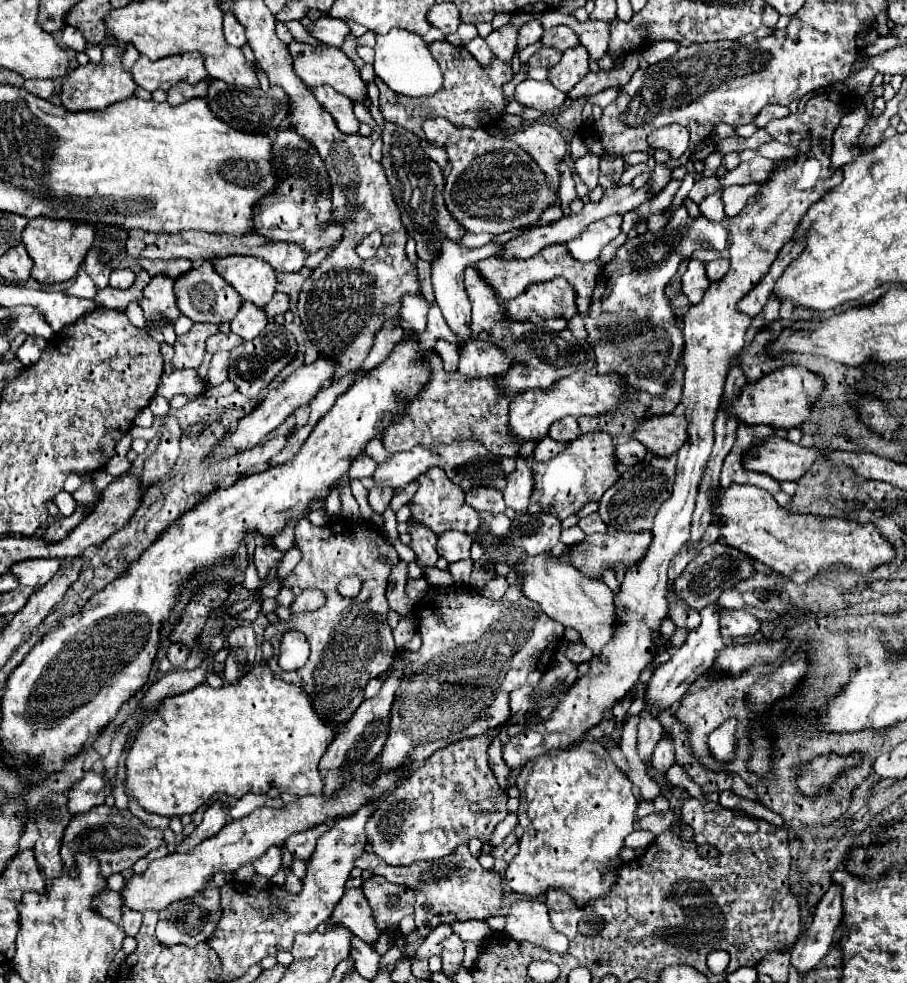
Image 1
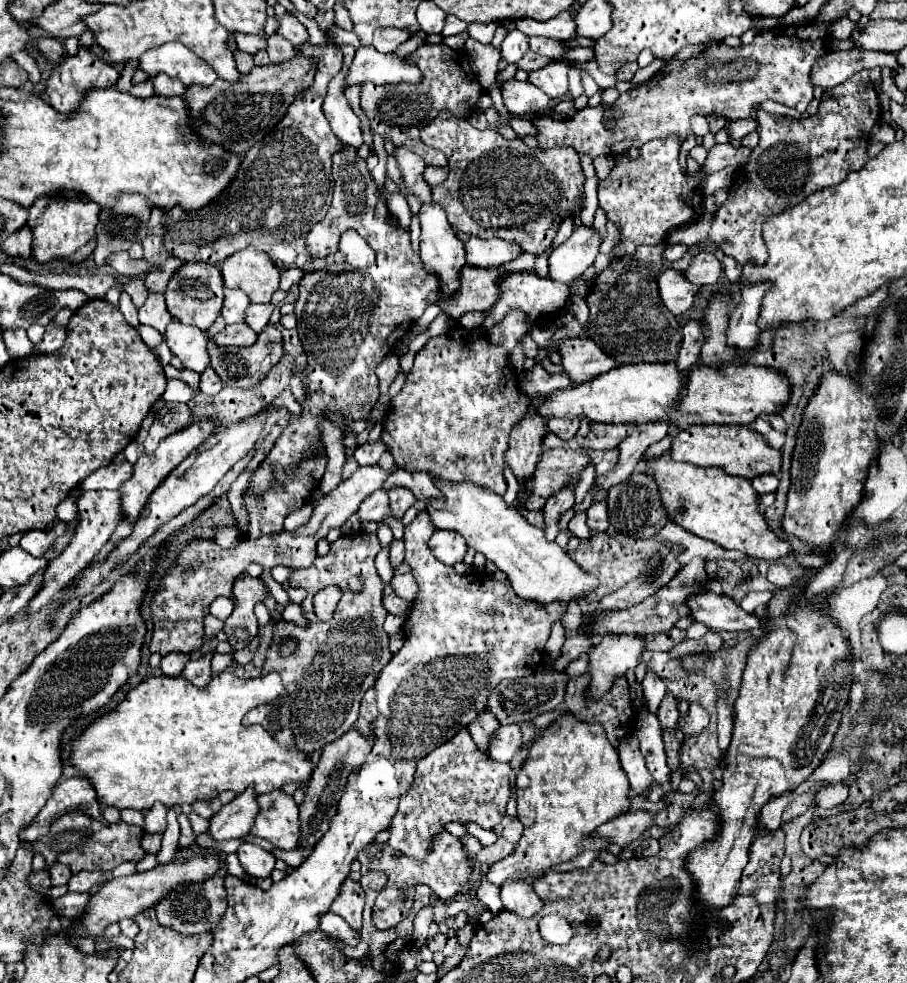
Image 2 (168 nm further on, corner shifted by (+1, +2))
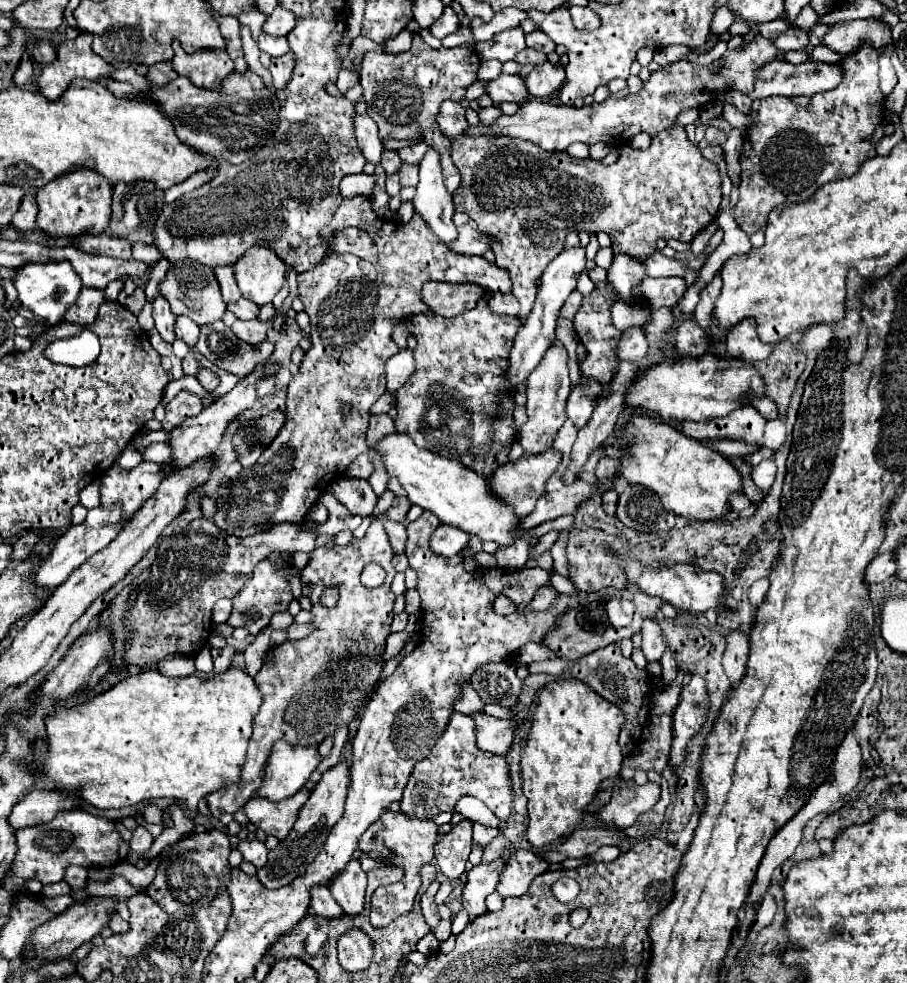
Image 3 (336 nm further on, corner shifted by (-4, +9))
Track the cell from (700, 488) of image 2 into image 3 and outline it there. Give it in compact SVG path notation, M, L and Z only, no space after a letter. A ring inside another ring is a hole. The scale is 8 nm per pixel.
M633 415L621 439L605 447L605 455L621 459L619 473L623 473L629 483L649 487L659 495L667 511L687 519L721 521L731 513L729 495L743 493L743 479L725 455L647 415ZM619 445L627 445L629 449L619 455Z

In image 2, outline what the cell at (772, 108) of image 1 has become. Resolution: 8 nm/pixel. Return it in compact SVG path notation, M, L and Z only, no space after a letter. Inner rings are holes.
M744 118L744 120L730 120L724 128L728 130L728 136L730 136L730 142L734 140L742 140L746 134L754 132L756 130L756 120L754 118Z

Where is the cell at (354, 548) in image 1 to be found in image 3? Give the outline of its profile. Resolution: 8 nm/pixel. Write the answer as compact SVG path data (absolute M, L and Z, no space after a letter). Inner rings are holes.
M377 517L371 527L367 529L363 539L353 539L347 545L333 545L331 549L327 547L317 547L311 555L309 555L309 563L307 567L301 571L301 581L303 583L313 583L311 587L311 615L313 621L311 625L315 627L307 637L299 639L299 641L285 641L273 649L267 651L263 667L259 669L259 673L255 675L255 683L263 695L263 703L259 707L259 713L253 719L253 735L249 741L249 753L247 753L247 761L243 765L241 771L241 781L233 787L221 789L217 793L217 801L215 801L215 793L209 793L207 805L213 817L221 817L223 813L235 813L239 811L251 797L253 791L261 785L261 775L263 775L263 767L271 755L271 747L275 741L287 741L291 745L319 745L325 737L335 735L335 731L341 725L351 725L357 717L357 713L363 709L363 705L367 703L367 697L371 695L371 691L375 689L375 683L379 681L379 675L383 671L383 651L385 651L385 639L391 633L391 621L393 621L393 603L395 603L395 595L391 591L391 579L395 575L395 569L391 565L391 557L393 557L393 549L389 545L389 537L385 535L383 529L383 517ZM367 563L379 563L385 571L387 571L387 579L381 587L377 589L367 589L361 585L359 581L359 573ZM335 585L339 589L339 603L335 609L323 609L319 605L319 595L323 587L331 587Z

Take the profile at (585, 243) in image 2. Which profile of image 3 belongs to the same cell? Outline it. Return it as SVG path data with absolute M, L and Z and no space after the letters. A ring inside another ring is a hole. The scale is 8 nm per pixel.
M573 247L573 249L563 249L551 263L549 267L543 271L541 275L541 289L537 293L537 301L533 311L527 315L525 325L521 325L519 333L515 335L515 343L509 355L509 383L513 383L513 389L517 389L519 383L523 383L529 373L537 367L537 363L543 359L545 351L549 349L549 345L555 339L555 319L559 315L559 309L563 307L565 299L569 297L569 293L575 289L579 275L585 269L585 249Z

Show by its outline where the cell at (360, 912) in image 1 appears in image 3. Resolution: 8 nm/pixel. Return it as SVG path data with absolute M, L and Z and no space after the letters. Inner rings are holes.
M357 859L349 861L349 867L345 867L343 875L337 875L337 879L333 881L333 887L329 889L333 899L343 907L347 915L363 913L367 873L361 869L361 863Z

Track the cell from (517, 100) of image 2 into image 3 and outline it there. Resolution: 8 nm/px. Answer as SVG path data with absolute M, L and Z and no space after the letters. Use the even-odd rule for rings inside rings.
M499 75L495 81L489 81L487 95L493 99L493 103L513 101L517 105L523 105L529 99L525 79L519 75Z

